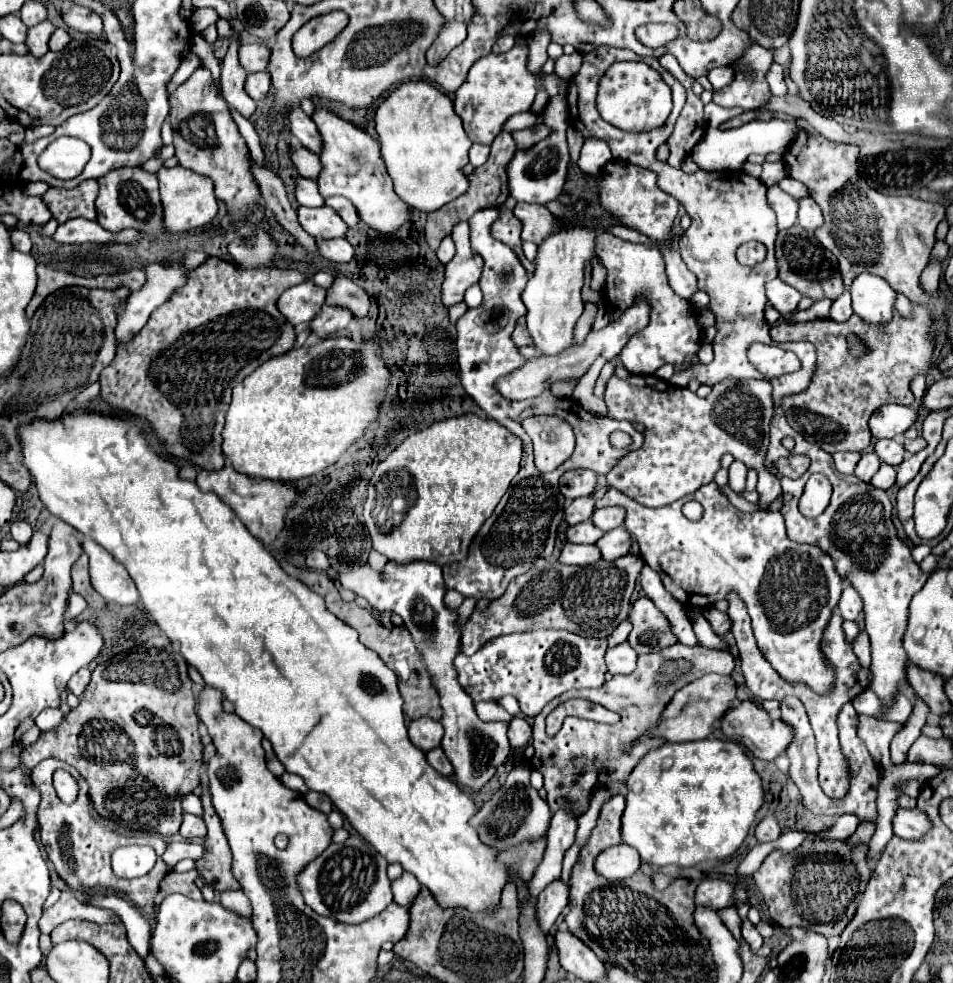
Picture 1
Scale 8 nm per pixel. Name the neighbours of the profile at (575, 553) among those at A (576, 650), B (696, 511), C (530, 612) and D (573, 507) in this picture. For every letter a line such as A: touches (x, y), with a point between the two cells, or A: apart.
A: apart
B: apart
C: touches (578, 565)
D: apart

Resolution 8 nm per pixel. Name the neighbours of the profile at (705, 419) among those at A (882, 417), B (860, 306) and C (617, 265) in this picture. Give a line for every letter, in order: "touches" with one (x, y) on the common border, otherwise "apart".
A: apart
B: apart
C: touches (642, 374)

